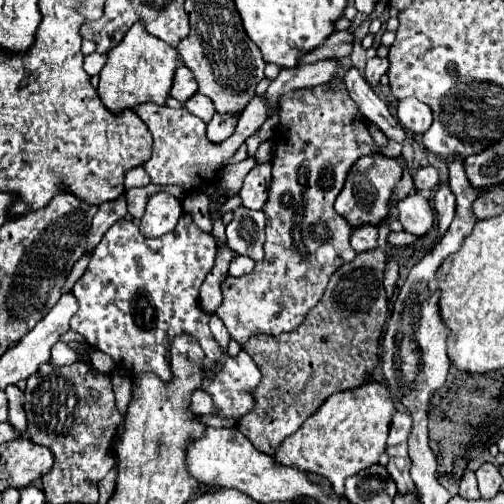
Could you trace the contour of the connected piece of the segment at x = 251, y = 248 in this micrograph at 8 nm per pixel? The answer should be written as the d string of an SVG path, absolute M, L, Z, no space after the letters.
M238 206L234 210L232 222L226 226L226 238L228 246L242 254L250 256L252 260L264 258L264 222L266 216L262 210L246 210L244 206Z

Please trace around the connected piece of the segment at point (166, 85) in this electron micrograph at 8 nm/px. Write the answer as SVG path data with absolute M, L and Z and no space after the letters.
M140 20L126 32L124 40L108 52L108 62L100 72L98 84L98 94L104 106L112 112L120 112L122 108L134 108L142 102L164 104L170 92L174 70L178 68L178 60L176 48L170 48L156 36L150 36L150 32L146 32L146 24Z

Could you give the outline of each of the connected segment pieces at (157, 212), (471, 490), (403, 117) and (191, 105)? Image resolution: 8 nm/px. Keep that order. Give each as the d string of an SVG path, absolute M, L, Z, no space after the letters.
M158 192L148 200L140 230L148 238L164 236L176 228L180 216L182 216L180 202L168 192Z
M466 470L466 472L464 472L462 482L460 482L460 494L462 494L464 498L478 498L478 496L480 496L474 470Z
M404 98L398 102L398 120L406 130L414 134L424 134L432 124L432 112L428 104L416 98Z
M196 92L184 106L186 106L194 116L198 116L198 118L204 120L204 122L208 122L208 120L212 118L212 114L216 112L216 110L214 110L214 102L212 102L210 98L202 96L200 92Z

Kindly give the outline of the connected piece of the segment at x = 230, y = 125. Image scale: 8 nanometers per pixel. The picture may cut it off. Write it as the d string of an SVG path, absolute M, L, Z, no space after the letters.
M214 114L214 118L208 122L208 128L206 128L206 134L210 140L214 142L222 142L226 140L234 128L236 128L236 122L238 122L240 116L226 116L226 114Z

